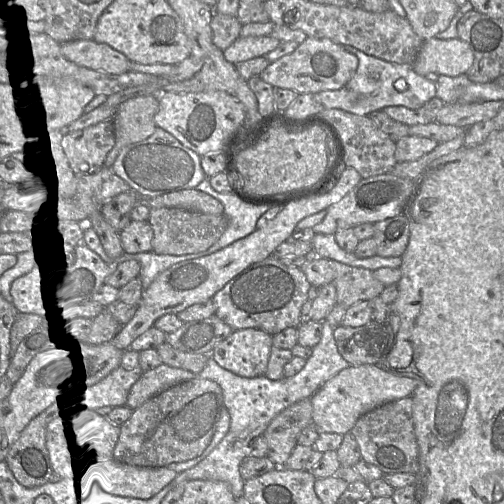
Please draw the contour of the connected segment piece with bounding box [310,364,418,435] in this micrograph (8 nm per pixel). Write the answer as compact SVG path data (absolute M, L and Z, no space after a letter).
M382 364L350 365L326 381L311 397L312 425L318 432L348 433L357 420L365 413L390 401L394 401L412 393L418 385L418 380L397 374Z

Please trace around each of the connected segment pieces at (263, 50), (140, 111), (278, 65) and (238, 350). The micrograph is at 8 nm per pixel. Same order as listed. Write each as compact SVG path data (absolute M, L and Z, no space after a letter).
M248 36L237 38L227 49L223 51L225 59L236 65L252 58L265 56L273 51L280 41L269 36Z
M157 95L137 96L122 102L113 116L115 146L108 153L105 166L111 167L119 152L127 145L145 140L156 128L154 116L158 112Z
M308 36L292 53L269 63L260 77L273 87L293 90L298 94L316 94L343 88L353 77L357 67L357 56L347 52L341 44L328 38Z
M237 329L219 342L209 356L240 377L253 378L264 376L272 346L272 335L265 331Z

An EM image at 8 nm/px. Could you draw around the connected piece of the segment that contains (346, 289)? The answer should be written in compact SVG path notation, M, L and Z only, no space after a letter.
M331 259L329 266L336 272L333 283L336 287L337 304L344 308L360 301L371 301L380 296L385 288L369 269L349 266Z

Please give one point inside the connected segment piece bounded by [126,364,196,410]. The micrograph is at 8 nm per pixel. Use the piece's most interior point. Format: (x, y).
(152, 382)

